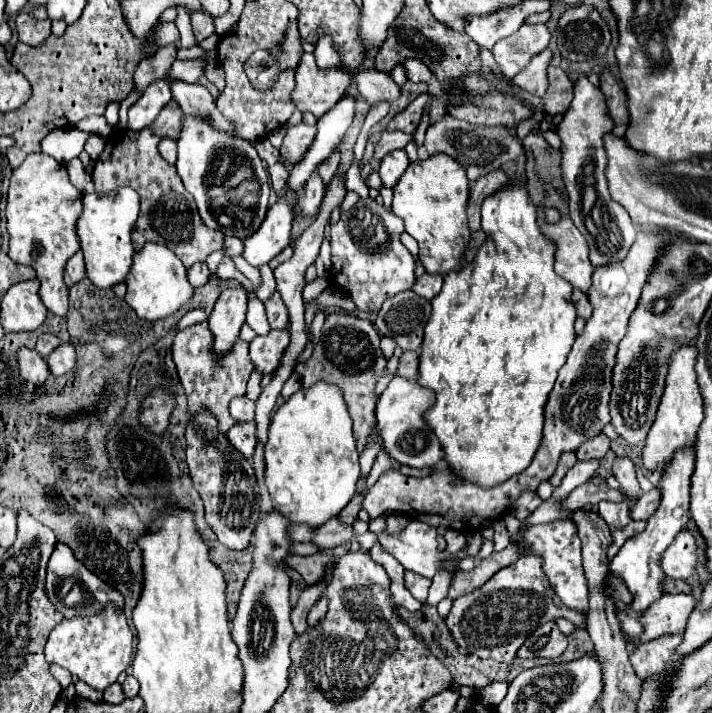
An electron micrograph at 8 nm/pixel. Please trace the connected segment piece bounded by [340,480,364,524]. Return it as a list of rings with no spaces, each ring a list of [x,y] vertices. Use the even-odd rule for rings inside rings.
[[[360,480],[358,482],[358,496],[354,496],[354,500],[340,512],[340,520],[344,522],[344,524],[352,524],[354,522],[354,518],[356,518],[356,514],[358,514],[358,510],[362,508],[360,506],[360,502],[362,502],[362,494],[364,494],[364,480]]]

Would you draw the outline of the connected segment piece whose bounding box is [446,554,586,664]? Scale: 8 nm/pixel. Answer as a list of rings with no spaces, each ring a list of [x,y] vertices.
[[[528,554],[518,562],[498,570],[484,586],[456,598],[450,614],[446,616],[446,624],[462,650],[476,654],[478,658],[490,658],[508,664],[516,658],[516,652],[524,640],[538,626],[556,618],[568,618],[576,628],[586,628],[584,614],[564,606],[552,590],[542,570],[542,558],[538,554]]]

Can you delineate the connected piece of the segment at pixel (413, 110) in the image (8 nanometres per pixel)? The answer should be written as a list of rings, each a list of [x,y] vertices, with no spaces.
[[[420,94],[402,112],[398,112],[388,126],[390,128],[396,128],[396,130],[402,130],[402,132],[414,132],[416,126],[420,124],[420,118],[422,118],[422,112],[424,112],[426,102],[428,102],[428,94]]]

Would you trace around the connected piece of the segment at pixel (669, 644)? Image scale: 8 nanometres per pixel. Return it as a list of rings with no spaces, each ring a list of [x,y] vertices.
[[[664,636],[650,642],[644,642],[636,646],[636,650],[630,654],[630,662],[634,666],[634,672],[638,678],[648,680],[664,672],[666,664],[672,660],[676,648],[680,646],[682,636]]]

